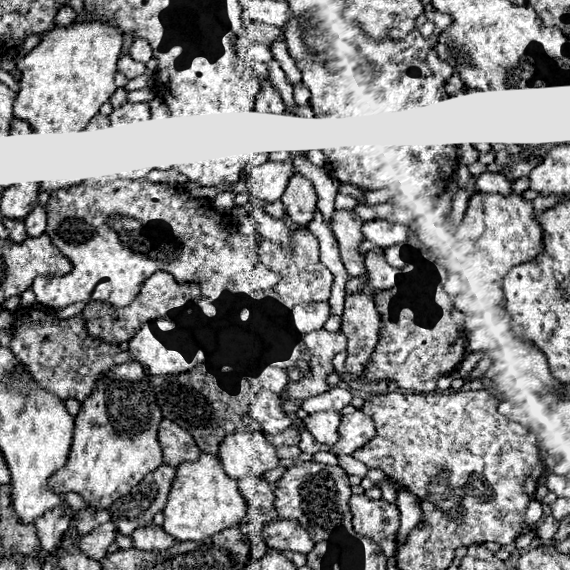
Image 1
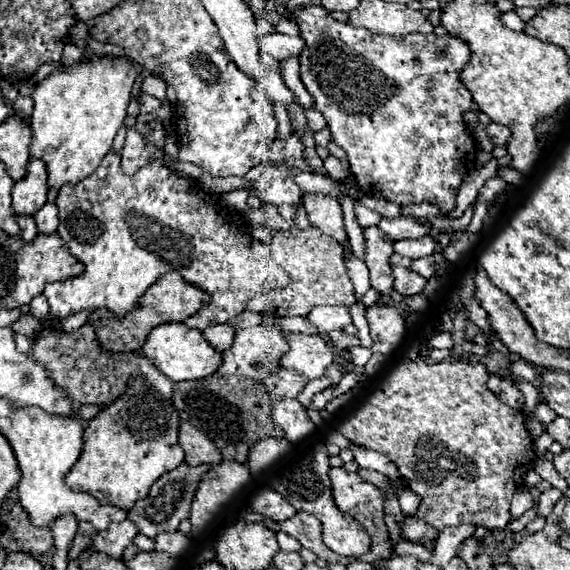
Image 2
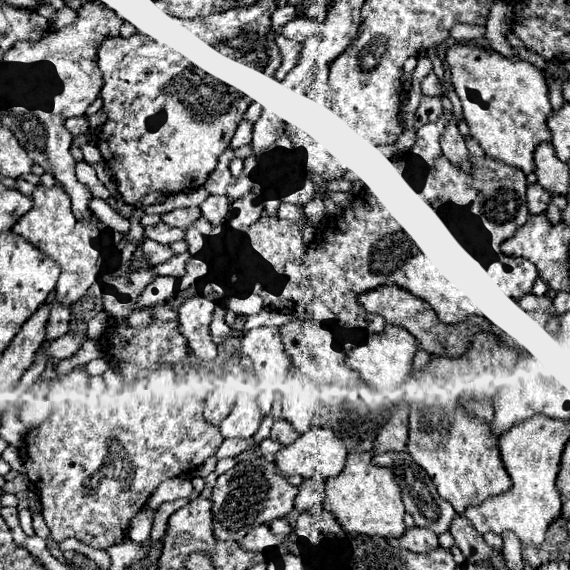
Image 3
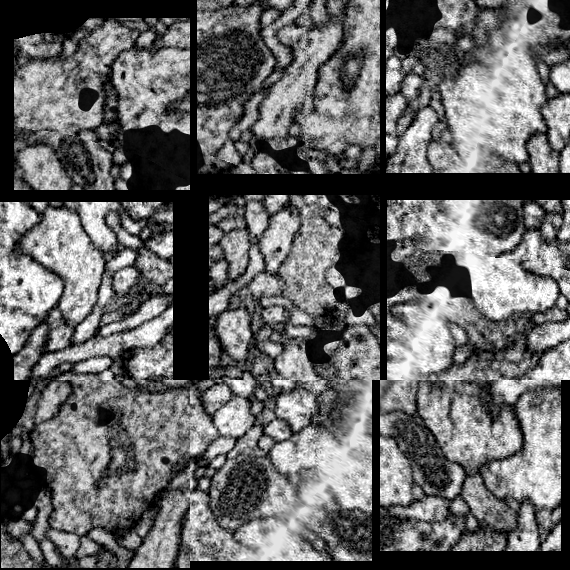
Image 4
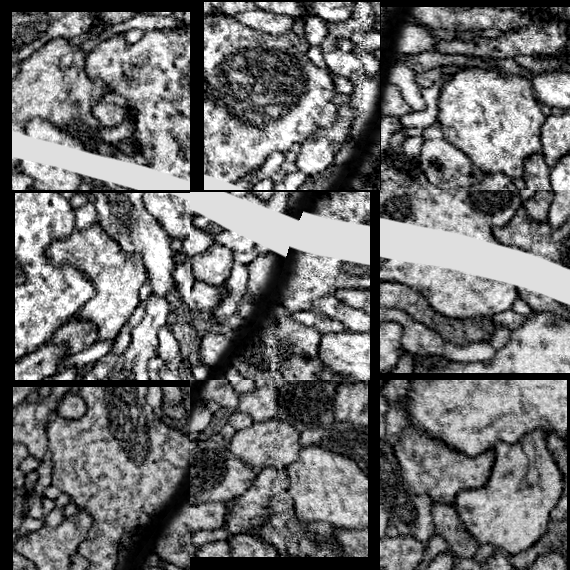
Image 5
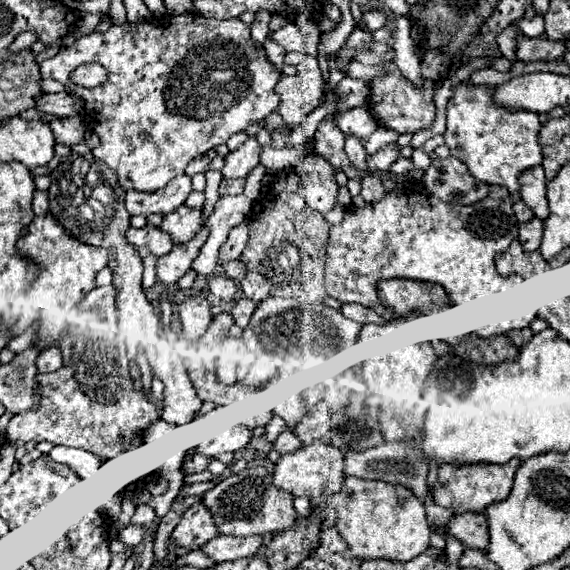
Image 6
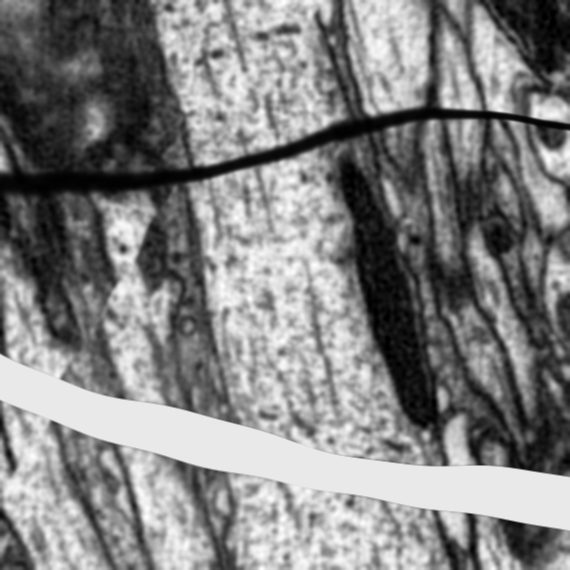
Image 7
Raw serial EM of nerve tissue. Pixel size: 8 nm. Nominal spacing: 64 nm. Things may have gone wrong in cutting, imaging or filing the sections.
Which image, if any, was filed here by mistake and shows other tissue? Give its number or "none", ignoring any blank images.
7

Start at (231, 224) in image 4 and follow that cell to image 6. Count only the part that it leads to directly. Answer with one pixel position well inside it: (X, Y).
(230, 187)

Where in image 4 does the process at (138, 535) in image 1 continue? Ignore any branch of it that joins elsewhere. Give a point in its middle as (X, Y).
(431, 509)

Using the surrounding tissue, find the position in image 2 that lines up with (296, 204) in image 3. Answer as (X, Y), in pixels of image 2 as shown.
(270, 205)

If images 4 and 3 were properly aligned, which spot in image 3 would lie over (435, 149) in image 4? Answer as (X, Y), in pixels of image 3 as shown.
(450, 145)

